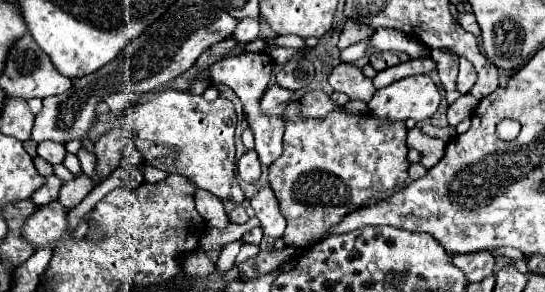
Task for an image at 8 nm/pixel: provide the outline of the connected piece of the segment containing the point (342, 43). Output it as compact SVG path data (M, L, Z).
M347 20L347 24L345 24L343 32L341 32L341 38L339 38L339 44L337 44L337 46L343 50L343 48L347 48L349 44L355 44L355 42L359 42L359 40L369 38L373 32L375 32L375 30L373 30L371 26L359 24L359 22L355 22L355 20Z

